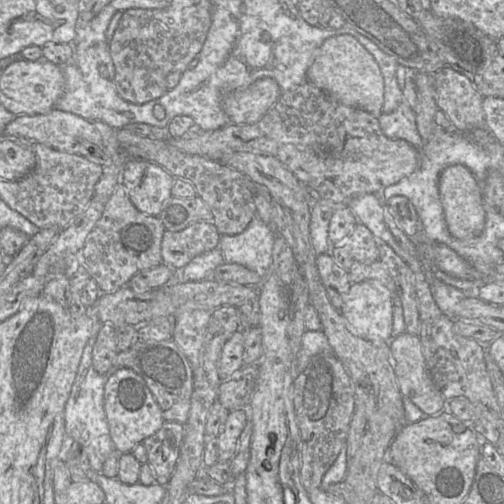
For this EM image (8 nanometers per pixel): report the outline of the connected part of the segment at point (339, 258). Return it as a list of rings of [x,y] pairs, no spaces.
[[[361,222],[339,243],[333,243],[330,251],[335,262],[348,271],[356,263],[372,263],[379,259],[379,241]]]

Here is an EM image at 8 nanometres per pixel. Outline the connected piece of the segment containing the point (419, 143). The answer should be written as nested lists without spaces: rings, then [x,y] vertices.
[[[402,102],[392,113],[383,113],[378,121],[385,136],[407,141],[420,154],[427,140],[422,139],[416,125],[416,113],[406,102]]]

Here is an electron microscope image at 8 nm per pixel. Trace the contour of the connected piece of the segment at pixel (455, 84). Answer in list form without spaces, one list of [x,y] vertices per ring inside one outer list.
[[[444,66],[433,74],[436,104],[453,124],[453,129],[468,132],[484,125],[483,99],[473,83],[465,75],[449,66]]]

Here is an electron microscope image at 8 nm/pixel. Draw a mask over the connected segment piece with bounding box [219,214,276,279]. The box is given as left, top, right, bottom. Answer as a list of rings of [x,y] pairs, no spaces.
[[[256,214],[242,233],[221,235],[219,249],[222,252],[225,263],[243,265],[256,272],[263,279],[269,272],[272,272],[272,250],[275,236],[276,231]]]

